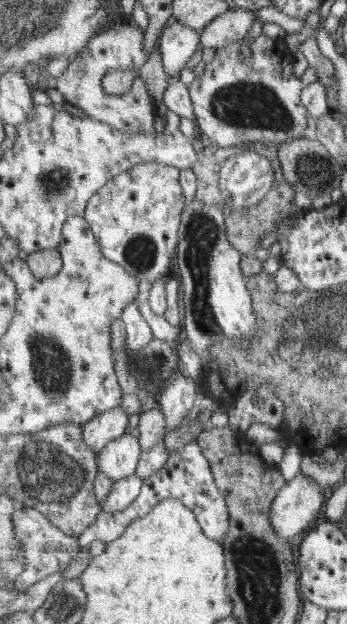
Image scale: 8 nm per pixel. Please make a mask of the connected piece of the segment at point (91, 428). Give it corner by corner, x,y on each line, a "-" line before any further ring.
122,407
102,412
84,426
84,441
100,455
110,442
129,430
129,414

